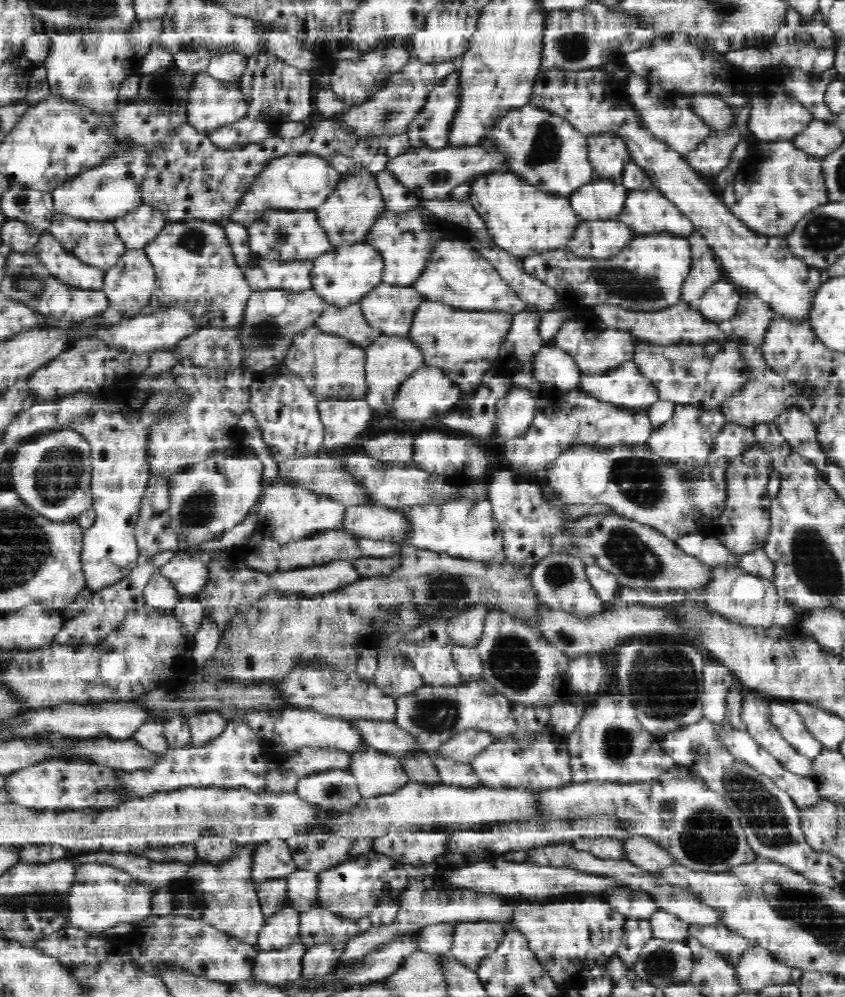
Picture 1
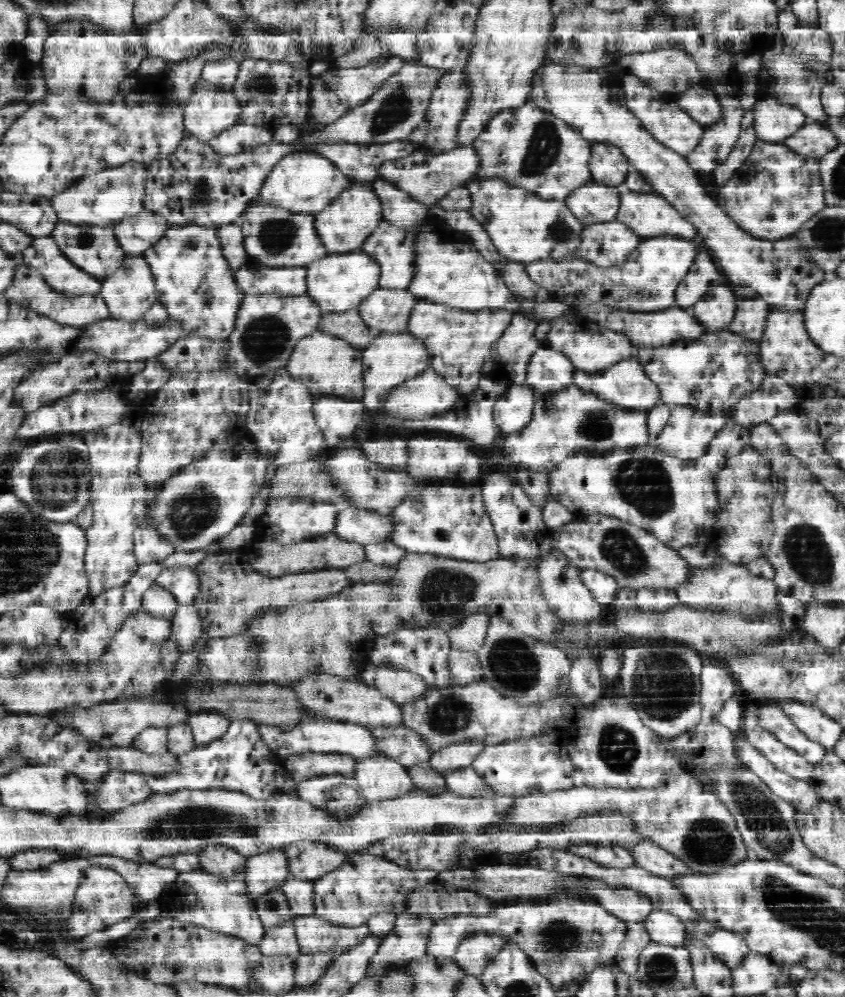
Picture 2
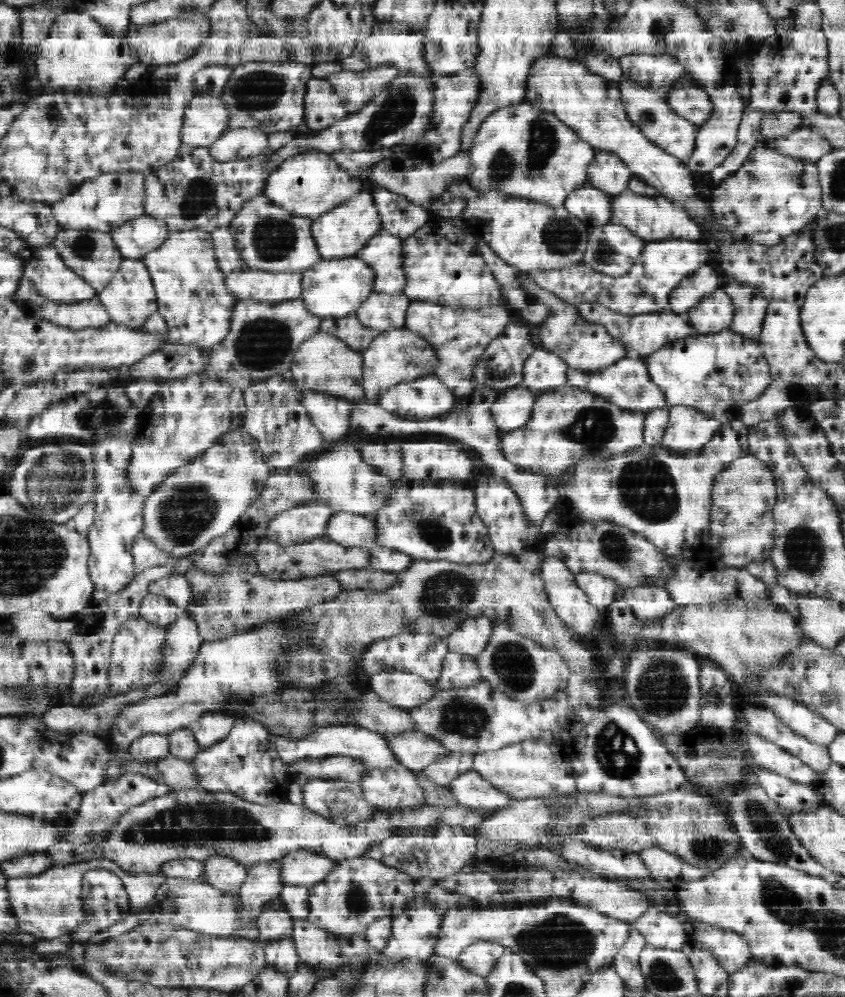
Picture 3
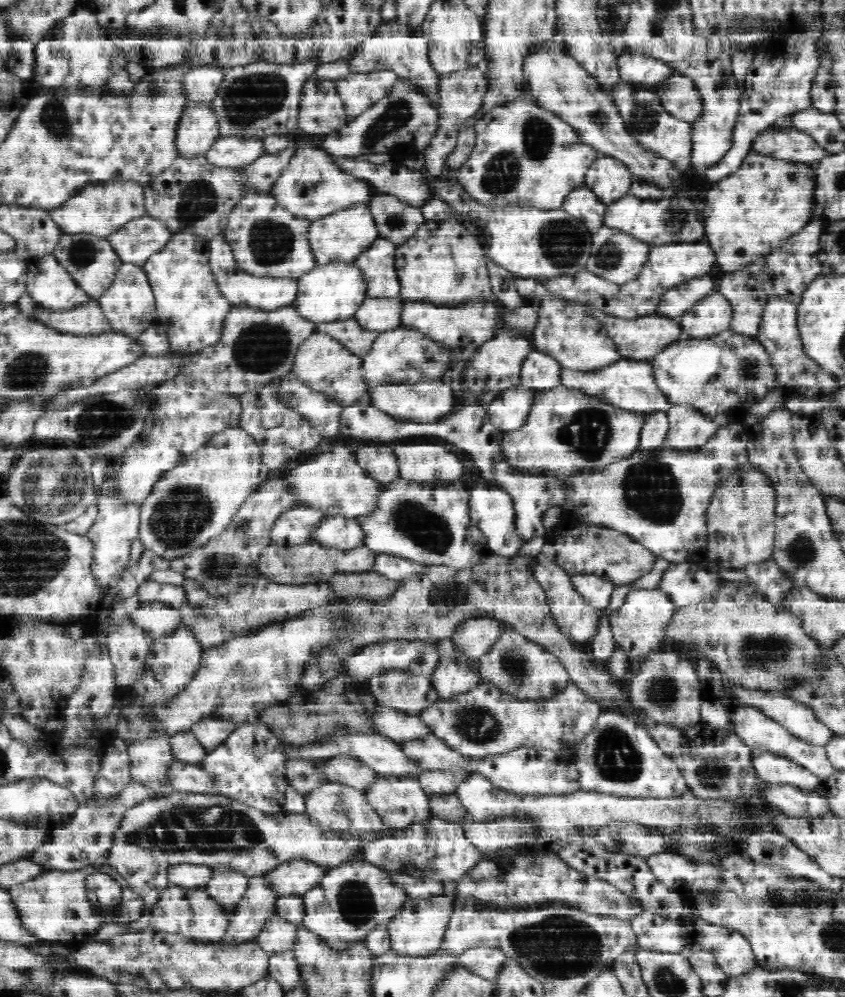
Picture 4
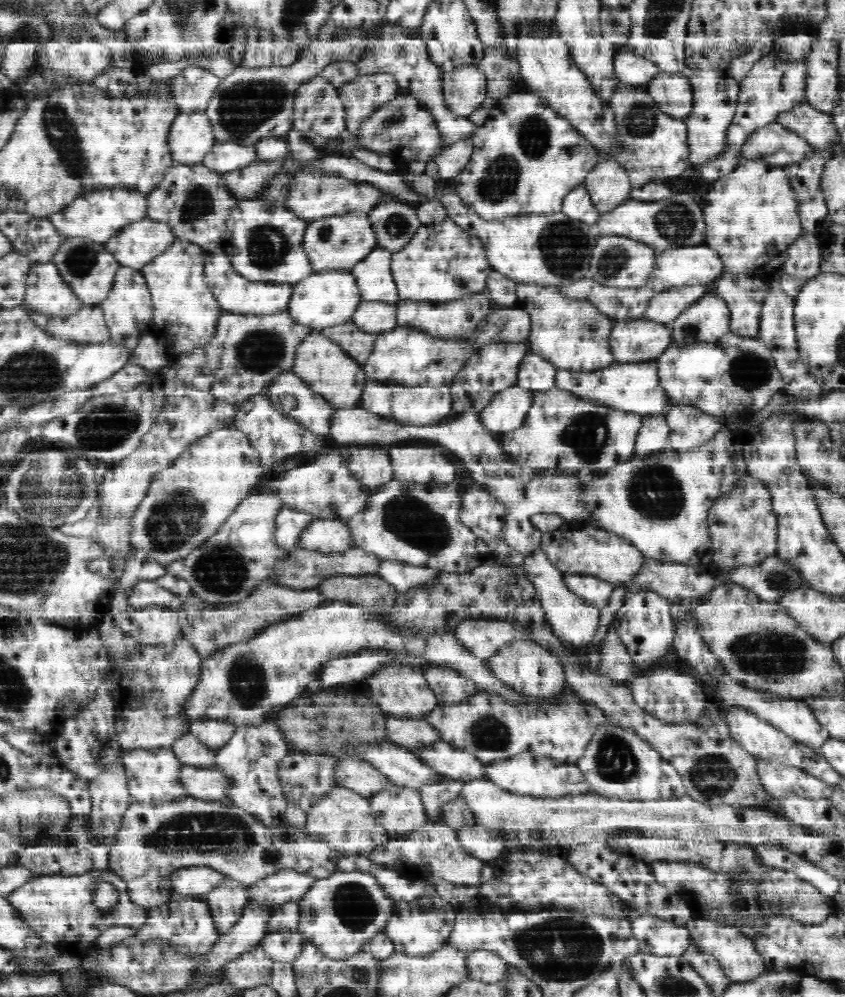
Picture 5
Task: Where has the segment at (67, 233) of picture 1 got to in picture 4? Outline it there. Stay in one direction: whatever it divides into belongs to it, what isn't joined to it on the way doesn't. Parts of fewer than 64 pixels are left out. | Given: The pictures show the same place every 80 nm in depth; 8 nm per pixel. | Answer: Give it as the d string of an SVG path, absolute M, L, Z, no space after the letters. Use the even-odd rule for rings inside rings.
M88 233L63 234L64 236L62 234L60 236L53 254L59 259L60 266L63 266L64 270L67 270L75 279L75 282L90 295L90 300L98 301L104 291L112 284L123 262L108 238Z

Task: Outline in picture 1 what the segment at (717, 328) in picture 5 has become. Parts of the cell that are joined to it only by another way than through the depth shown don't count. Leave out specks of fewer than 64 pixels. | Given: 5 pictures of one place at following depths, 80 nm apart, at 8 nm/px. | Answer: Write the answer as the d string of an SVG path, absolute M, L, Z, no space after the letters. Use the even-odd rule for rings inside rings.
M720 280L706 290L694 307L706 319L721 323L724 320L732 319L732 316L736 314L739 302L740 294L736 292L734 284Z

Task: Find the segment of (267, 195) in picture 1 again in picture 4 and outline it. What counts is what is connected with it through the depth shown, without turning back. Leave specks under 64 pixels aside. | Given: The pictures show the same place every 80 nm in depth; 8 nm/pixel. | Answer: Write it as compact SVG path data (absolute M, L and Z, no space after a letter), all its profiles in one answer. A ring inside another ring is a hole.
M294 140L296 150L288 162L288 166L273 182L270 194L276 199L276 203L289 210L297 217L315 221L324 215L332 214L336 210L344 210L356 202L370 204L372 190L366 181L360 181L350 173L340 168L334 161L334 156L324 152L315 143Z

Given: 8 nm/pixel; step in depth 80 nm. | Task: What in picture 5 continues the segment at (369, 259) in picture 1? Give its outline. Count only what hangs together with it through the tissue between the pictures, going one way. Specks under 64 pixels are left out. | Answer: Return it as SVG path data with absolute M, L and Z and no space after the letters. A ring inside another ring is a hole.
M322 270L293 285L293 293L286 309L291 311L295 322L320 330L350 320L361 302L359 285L351 271Z

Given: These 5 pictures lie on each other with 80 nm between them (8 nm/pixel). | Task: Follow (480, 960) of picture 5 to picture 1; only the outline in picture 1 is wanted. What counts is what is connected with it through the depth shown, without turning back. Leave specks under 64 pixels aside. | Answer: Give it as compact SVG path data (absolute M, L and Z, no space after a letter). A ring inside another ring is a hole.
M462 921L453 927L450 952L458 962L478 970L480 962L494 952L506 928L496 921Z

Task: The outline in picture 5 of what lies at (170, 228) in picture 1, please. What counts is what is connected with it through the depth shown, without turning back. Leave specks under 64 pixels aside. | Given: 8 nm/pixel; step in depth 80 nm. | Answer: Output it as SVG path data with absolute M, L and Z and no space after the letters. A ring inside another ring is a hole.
M176 237L166 250L140 270L152 297L155 330L164 336L175 354L189 353L206 345L215 336L216 323L224 314L206 283L206 257L206 251L196 243L184 242Z

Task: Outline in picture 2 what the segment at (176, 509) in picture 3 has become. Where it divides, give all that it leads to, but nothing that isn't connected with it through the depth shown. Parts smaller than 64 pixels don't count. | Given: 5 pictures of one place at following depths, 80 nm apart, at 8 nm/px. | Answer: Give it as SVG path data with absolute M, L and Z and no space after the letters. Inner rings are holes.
M212 449L164 482L164 502L154 502L150 516L159 524L159 532L171 540L175 552L206 549L245 517L266 482L266 468L268 460L258 452L234 454Z

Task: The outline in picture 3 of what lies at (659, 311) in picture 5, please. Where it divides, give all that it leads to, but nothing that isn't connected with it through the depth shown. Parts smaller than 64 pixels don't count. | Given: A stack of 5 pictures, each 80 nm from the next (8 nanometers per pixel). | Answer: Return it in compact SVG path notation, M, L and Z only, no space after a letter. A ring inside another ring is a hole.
M706 262L676 286L671 292L668 310L675 311L676 314L686 313L720 286L720 278L710 268L710 264L712 262Z

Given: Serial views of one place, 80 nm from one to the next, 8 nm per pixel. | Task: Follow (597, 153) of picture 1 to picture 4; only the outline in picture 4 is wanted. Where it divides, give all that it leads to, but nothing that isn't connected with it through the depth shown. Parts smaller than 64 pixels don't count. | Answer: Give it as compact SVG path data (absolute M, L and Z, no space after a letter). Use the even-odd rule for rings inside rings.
M600 155L589 167L585 186L595 191L607 206L629 194L634 181L628 166L612 155Z

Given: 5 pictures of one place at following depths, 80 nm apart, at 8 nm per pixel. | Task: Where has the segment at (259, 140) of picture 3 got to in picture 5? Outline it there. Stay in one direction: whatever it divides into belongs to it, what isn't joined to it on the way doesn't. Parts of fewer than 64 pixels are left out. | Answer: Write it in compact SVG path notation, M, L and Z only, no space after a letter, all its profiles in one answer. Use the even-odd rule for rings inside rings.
M218 142L206 154L202 163L208 170L224 174L249 166L255 158L255 144L240 146L238 142Z

